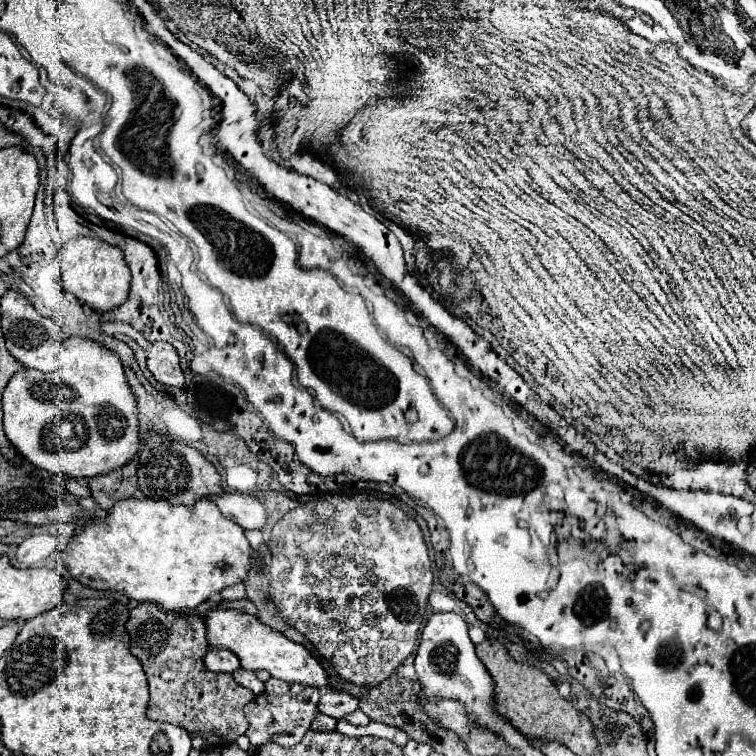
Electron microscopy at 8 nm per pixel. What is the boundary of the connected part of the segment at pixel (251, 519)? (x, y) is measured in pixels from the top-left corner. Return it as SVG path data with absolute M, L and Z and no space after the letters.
M223 493L215 499L217 507L227 519L233 519L243 529L263 529L267 523L267 507L259 497L245 493Z

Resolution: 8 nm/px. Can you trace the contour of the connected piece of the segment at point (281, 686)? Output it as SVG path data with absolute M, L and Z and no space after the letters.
M269 679L265 683L265 687L267 687L267 693L275 693L275 695L289 693L289 683L287 681L281 681L281 679Z

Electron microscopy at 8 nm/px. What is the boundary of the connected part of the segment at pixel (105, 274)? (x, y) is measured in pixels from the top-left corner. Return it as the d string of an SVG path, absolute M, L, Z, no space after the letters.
M77 237L61 249L59 259L61 259L61 279L65 291L73 293L79 301L87 303L93 311L99 313L111 311L127 299L131 273L123 259L123 253L115 245L109 245L107 241L101 239Z

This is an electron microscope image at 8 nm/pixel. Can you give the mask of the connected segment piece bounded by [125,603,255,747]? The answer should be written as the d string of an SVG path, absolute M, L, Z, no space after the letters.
M141 603L129 613L129 621L125 623L125 629L131 637L131 653L143 663L143 669L147 673L147 681L149 681L147 717L149 719L183 727L191 737L199 735L217 747L233 743L239 735L247 731L247 719L245 719L243 707L255 695L249 689L243 689L241 685L237 685L229 673L213 673L205 669L203 657L209 649L209 643L207 643L207 629L201 617L167 613L155 607L153 603Z

